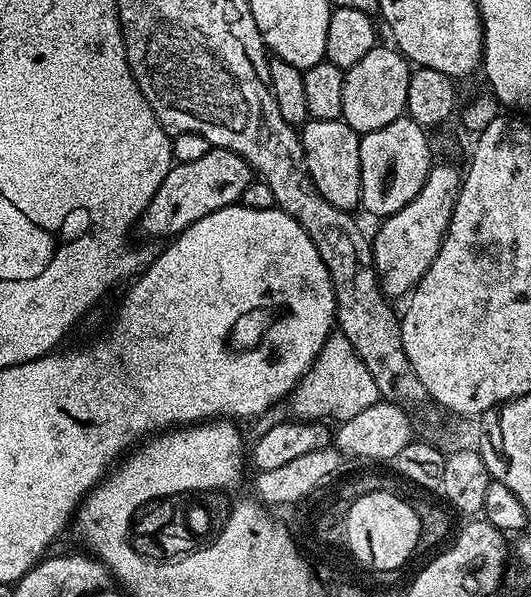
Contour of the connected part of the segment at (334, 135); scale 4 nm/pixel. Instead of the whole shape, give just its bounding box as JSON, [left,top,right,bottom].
[299,119,361,210]

